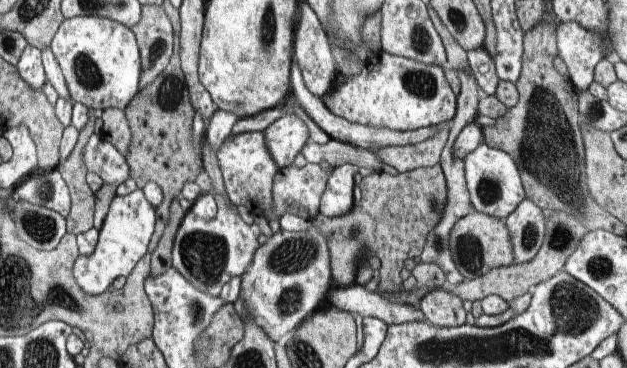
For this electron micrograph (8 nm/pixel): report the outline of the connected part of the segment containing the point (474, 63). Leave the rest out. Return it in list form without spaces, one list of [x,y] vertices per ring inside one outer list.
[[[483,47],[467,51],[467,58],[481,94],[494,96],[498,81],[501,80],[496,73],[494,59],[486,53]]]

